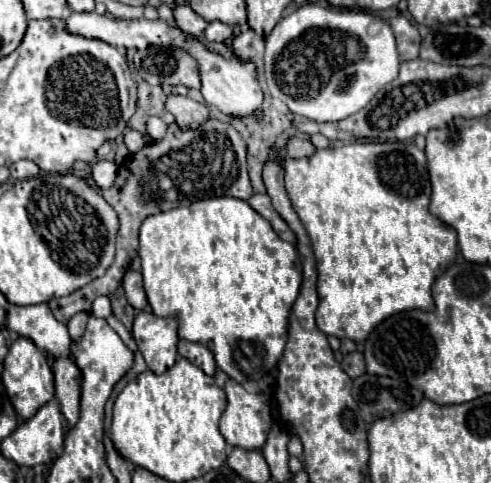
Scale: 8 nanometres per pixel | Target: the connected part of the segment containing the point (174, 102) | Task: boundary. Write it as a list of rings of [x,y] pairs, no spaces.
[[[167,96],[165,108],[175,116],[175,122],[183,130],[197,130],[203,122],[207,122],[207,118],[211,118],[209,108],[189,96]]]

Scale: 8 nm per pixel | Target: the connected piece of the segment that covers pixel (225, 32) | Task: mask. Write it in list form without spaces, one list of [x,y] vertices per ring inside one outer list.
[[[209,22],[203,36],[207,42],[227,42],[233,36],[233,28],[223,22]]]

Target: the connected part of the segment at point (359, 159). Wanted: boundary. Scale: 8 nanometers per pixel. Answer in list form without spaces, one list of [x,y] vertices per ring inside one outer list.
[[[351,142],[351,144],[343,144],[343,146],[331,146],[327,150],[317,150],[311,158],[287,158],[283,162],[285,168],[285,190],[291,198],[293,210],[297,212],[299,220],[303,222],[309,240],[311,240],[311,248],[315,254],[315,262],[317,262],[317,296],[319,296],[319,308],[317,308],[317,326],[321,332],[325,332],[327,336],[335,336],[335,338],[351,338],[355,342],[363,342],[369,332],[383,322],[385,318],[403,312],[403,310],[433,310],[435,302],[431,296],[431,286],[433,282],[439,278],[439,274],[443,274],[457,256],[457,234],[453,228],[445,226],[437,216],[433,216],[429,212],[429,198],[431,198],[431,182],[429,182],[429,174],[427,174],[427,160],[425,160],[425,152],[419,150],[415,144],[405,144],[405,142]]]

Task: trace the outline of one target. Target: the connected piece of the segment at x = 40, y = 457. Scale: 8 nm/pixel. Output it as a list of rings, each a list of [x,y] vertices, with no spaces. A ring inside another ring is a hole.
[[[57,400],[47,402],[33,418],[25,420],[13,434],[9,434],[1,442],[1,452],[5,458],[17,462],[19,466],[49,464],[59,458],[59,454],[63,454],[63,414],[59,410]]]

